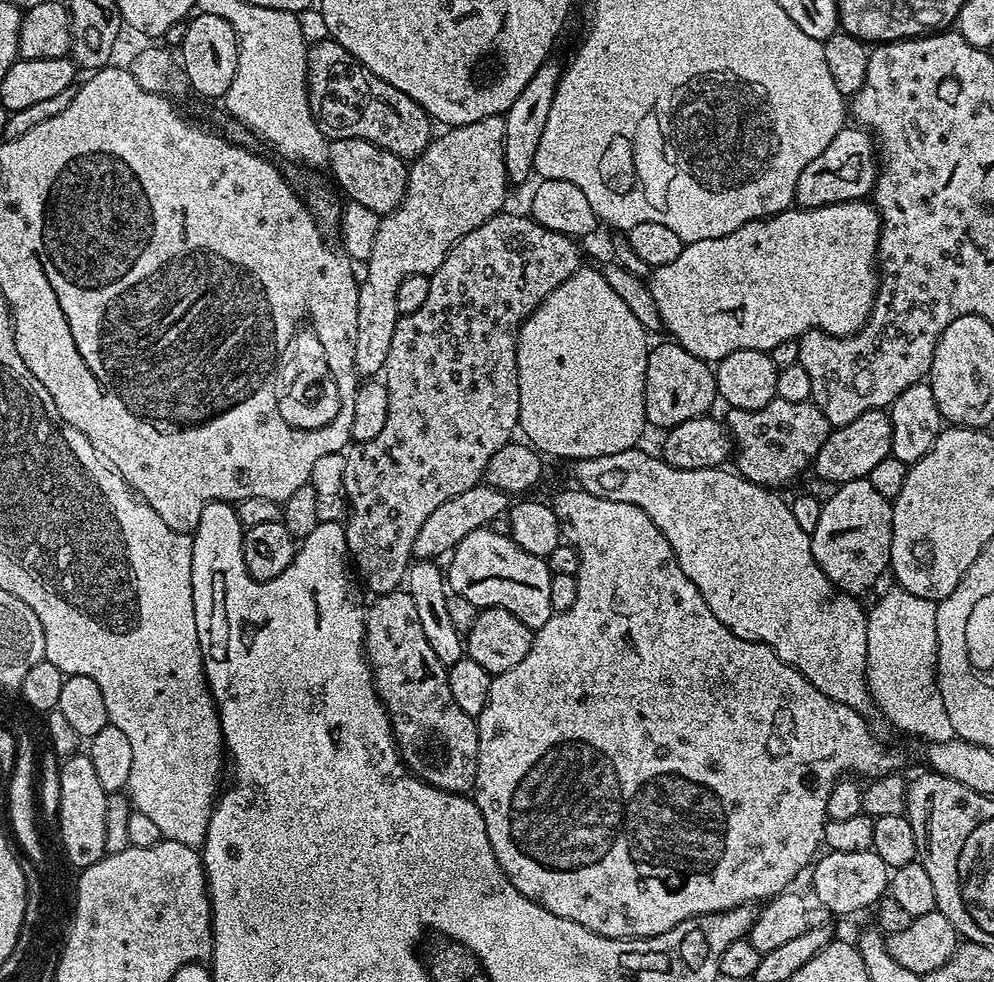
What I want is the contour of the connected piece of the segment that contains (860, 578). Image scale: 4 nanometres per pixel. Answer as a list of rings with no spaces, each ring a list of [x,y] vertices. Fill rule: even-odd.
[[[868,479],[855,480],[839,485],[829,500],[822,503],[822,518],[818,518],[818,526],[810,534],[812,549],[818,566],[830,578],[841,592],[861,594],[876,579],[879,578],[890,564],[890,542],[892,541],[892,501],[882,498],[874,486],[870,486]]]

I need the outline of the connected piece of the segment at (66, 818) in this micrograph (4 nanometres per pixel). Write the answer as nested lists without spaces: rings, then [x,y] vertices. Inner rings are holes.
[[[87,754],[69,756],[59,765],[60,844],[76,870],[88,868],[106,854],[106,802],[108,793],[94,771]]]

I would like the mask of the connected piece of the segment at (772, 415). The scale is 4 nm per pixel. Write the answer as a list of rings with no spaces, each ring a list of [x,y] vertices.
[[[774,399],[758,410],[733,408],[727,414],[729,416],[728,420],[726,419],[726,427],[734,445],[735,471],[750,482],[773,490],[784,490],[791,480],[798,479],[807,468],[809,471],[815,465],[818,450],[822,450],[822,442],[826,442],[830,431],[826,414],[822,414],[820,407],[811,402],[786,402]]]

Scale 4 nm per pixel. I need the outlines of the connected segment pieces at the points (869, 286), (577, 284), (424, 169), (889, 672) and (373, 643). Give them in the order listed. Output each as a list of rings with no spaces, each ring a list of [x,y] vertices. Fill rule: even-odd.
[[[847,200],[841,204],[827,204],[821,208],[802,208],[793,206],[786,212],[770,216],[763,220],[755,220],[734,234],[726,234],[722,238],[706,238],[702,242],[685,244],[682,254],[674,258],[674,262],[666,262],[662,266],[652,268],[650,287],[654,303],[658,306],[658,314],[662,314],[663,331],[669,332],[671,339],[680,344],[690,354],[700,360],[715,362],[726,358],[726,354],[734,354],[734,350],[758,350],[771,353],[778,342],[795,340],[804,332],[825,332],[831,336],[854,336],[860,327],[868,321],[872,303],[876,301],[876,285],[878,283],[878,249],[880,247],[880,213],[871,203],[859,200]]]
[[[588,266],[581,267],[580,271],[566,278],[559,284],[543,302],[536,307],[520,326],[516,335],[516,365],[518,366],[518,402],[520,403],[519,431],[524,431],[523,439],[531,447],[539,450],[545,457],[562,456],[566,462],[581,460],[582,458],[602,458],[602,454],[618,454],[622,450],[630,450],[641,443],[640,435],[646,429],[646,362],[650,351],[649,333],[645,332],[642,322],[634,318],[630,306],[618,296],[617,291],[606,282],[603,271],[591,272]]]
[[[503,116],[482,118],[478,122],[457,124],[444,130],[424,147],[421,156],[411,161],[408,169],[408,185],[400,203],[381,219],[378,234],[374,234],[374,246],[366,254],[368,269],[359,281],[358,334],[354,341],[354,371],[360,378],[376,378],[383,373],[386,354],[390,354],[390,341],[394,326],[400,319],[398,310],[398,286],[411,276],[432,275],[446,258],[446,254],[470,230],[482,226],[490,217],[505,207],[510,181],[504,161],[504,135],[506,126]]]
[[[892,586],[873,608],[867,609],[866,630],[866,678],[876,712],[884,715],[898,731],[909,732],[931,744],[946,742],[956,736],[954,726],[950,726],[950,718],[946,715],[946,706],[942,706],[942,694],[936,681],[936,606],[937,601],[918,598],[918,594],[910,594],[904,588]]]
[[[397,590],[394,592],[388,592],[385,596],[376,596],[373,599],[373,604],[369,603],[366,608],[366,615],[364,618],[364,651],[366,653],[366,659],[369,668],[372,670],[372,681],[376,683],[376,692],[380,695],[380,701],[384,703],[384,709],[388,711],[388,719],[392,721],[392,734],[396,737],[399,747],[412,748],[416,744],[416,740],[420,740],[428,731],[436,732],[438,739],[444,743],[444,756],[448,759],[448,764],[452,768],[457,768],[460,771],[460,780],[455,780],[456,772],[452,768],[448,768],[443,772],[440,769],[439,756],[432,752],[429,754],[428,759],[424,758],[421,760],[421,768],[418,769],[419,775],[423,779],[431,782],[435,788],[445,788],[447,792],[458,792],[461,794],[467,793],[469,789],[475,785],[476,782],[476,771],[478,770],[478,746],[480,745],[480,729],[478,727],[477,721],[465,714],[465,712],[460,709],[458,702],[454,702],[454,694],[450,694],[450,682],[448,681],[448,668],[442,662],[438,662],[438,658],[434,655],[434,650],[430,646],[430,642],[426,642],[426,634],[422,634],[422,622],[418,622],[418,610],[414,606],[414,598],[410,598],[410,594],[406,590]]]

